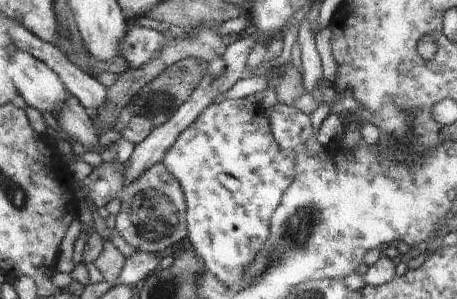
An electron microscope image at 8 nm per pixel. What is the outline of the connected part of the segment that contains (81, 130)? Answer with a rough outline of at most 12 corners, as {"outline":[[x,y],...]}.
{"outline":[[75,94],[58,123],[86,150],[99,150],[100,129]]}

